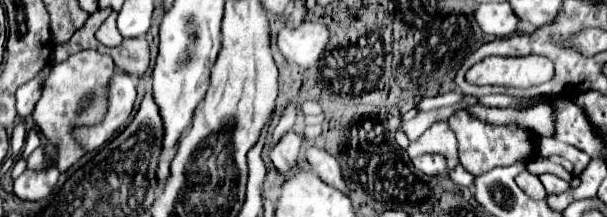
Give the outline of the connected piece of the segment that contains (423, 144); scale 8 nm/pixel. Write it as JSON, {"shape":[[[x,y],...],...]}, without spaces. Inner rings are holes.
{"shape":[[[447,121],[433,123],[418,140],[409,144],[406,152],[411,160],[424,153],[441,153],[447,157],[447,169],[459,165],[457,139],[455,133],[449,129]]]}

